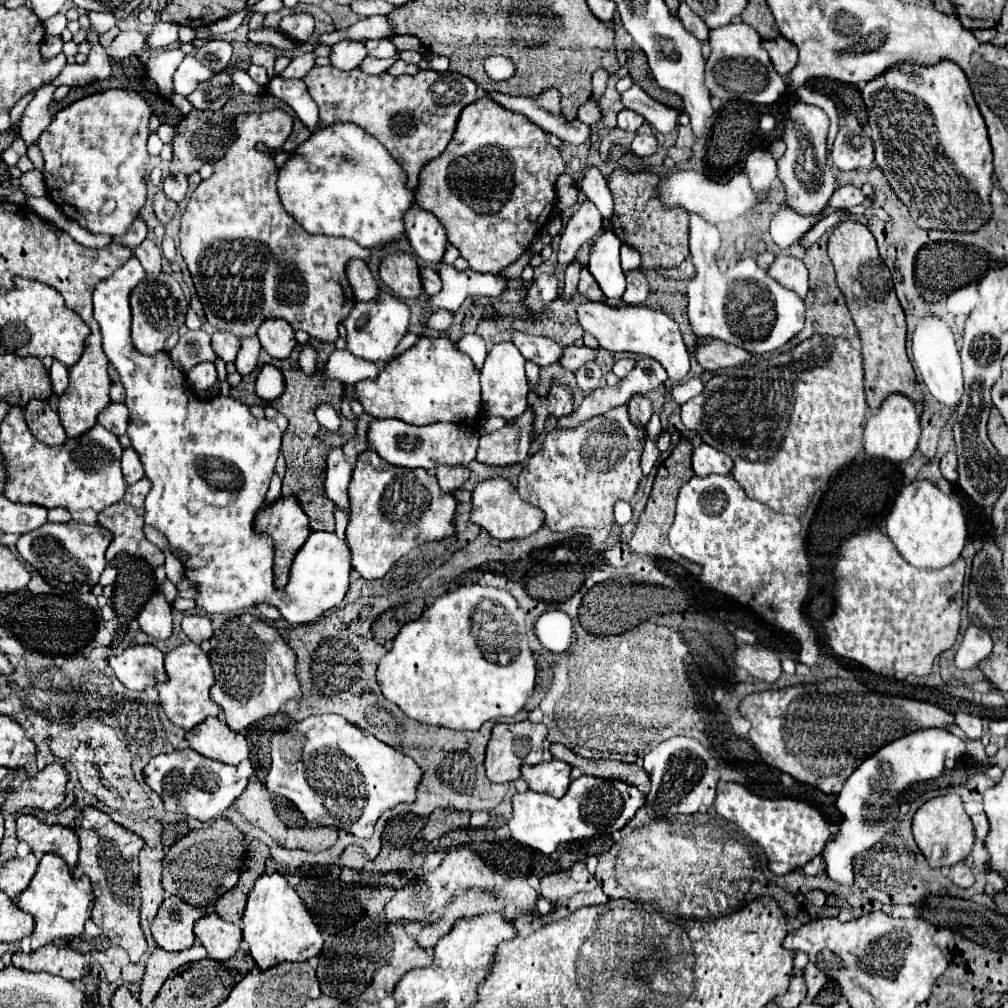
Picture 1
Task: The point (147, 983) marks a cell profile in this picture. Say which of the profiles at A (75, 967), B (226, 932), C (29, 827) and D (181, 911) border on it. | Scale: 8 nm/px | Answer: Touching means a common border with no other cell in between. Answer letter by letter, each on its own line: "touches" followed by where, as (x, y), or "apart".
A: apart
B: touches (203, 946)
C: apart
D: touches (178, 950)

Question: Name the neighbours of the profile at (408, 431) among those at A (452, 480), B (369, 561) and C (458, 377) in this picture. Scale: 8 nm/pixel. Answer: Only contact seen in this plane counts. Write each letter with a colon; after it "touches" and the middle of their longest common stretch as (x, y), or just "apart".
A: touches (449, 465)
B: touches (398, 465)
C: touches (428, 424)

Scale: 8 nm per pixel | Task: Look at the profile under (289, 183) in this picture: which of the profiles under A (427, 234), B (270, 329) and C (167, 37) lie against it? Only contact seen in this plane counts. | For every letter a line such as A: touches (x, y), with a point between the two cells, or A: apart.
A: touches (402, 218)
B: apart
C: apart

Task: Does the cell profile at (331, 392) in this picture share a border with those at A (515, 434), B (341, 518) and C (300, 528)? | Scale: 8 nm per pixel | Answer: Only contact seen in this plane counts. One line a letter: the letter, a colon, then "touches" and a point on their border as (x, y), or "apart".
A: apart
B: touches (334, 519)
C: touches (301, 507)

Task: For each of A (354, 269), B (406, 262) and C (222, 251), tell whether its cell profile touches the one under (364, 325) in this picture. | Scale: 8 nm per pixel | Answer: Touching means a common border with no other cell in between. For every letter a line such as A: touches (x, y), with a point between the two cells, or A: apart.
A: touches (368, 300)
B: touches (396, 296)
C: touches (349, 313)

